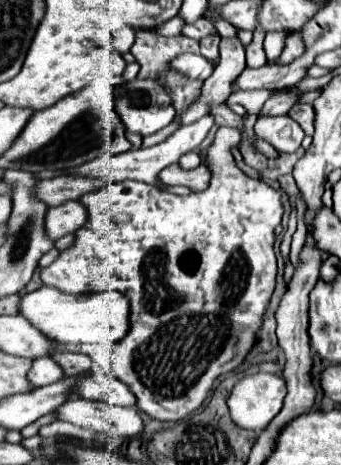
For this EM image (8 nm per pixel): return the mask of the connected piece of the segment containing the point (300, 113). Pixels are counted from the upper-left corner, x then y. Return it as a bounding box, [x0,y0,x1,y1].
[287,103,315,135]

